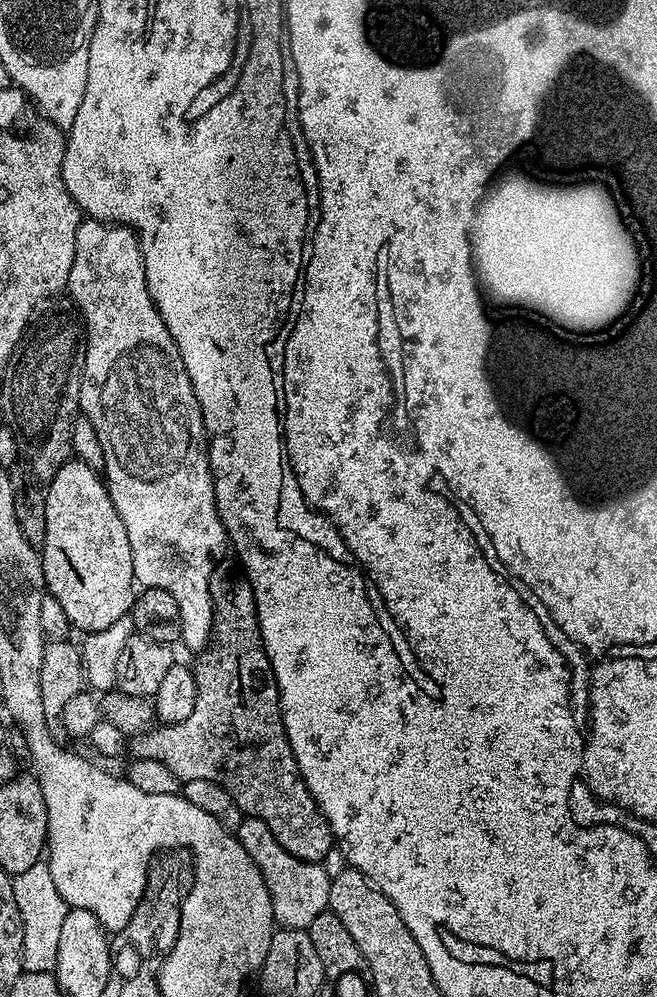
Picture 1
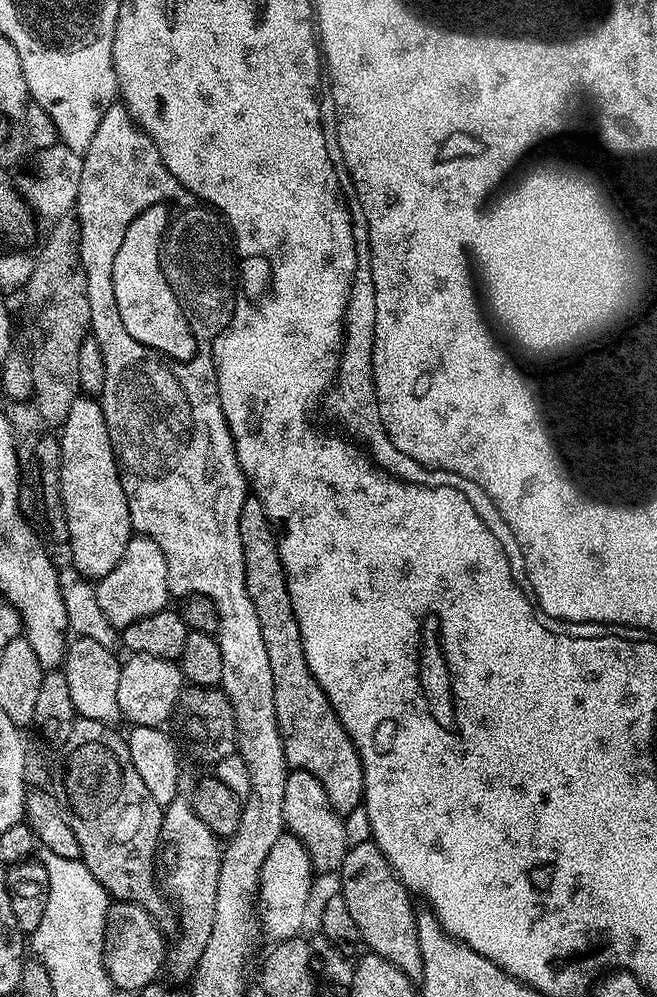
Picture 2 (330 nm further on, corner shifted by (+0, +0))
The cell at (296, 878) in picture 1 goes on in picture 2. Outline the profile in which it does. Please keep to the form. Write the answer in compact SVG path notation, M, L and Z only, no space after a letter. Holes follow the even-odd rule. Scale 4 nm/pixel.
M289 771L286 791L282 793L282 818L285 829L297 836L302 846L306 846L306 854L317 873L339 873L350 847L346 838L344 816L330 806L330 798L326 798L326 790L322 790L322 782L318 782L314 774Z

